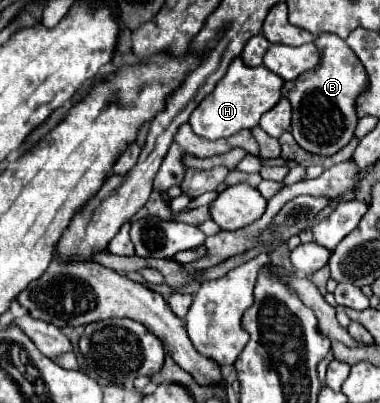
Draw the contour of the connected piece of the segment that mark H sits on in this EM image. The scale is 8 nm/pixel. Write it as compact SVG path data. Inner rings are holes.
M235 58L227 70L227 74L217 82L215 90L193 110L189 124L193 130L207 138L207 140L219 140L227 138L243 128L253 128L259 124L259 118L263 112L271 110L279 98L281 98L283 78L277 74L271 74L265 66L245 66L241 58Z

